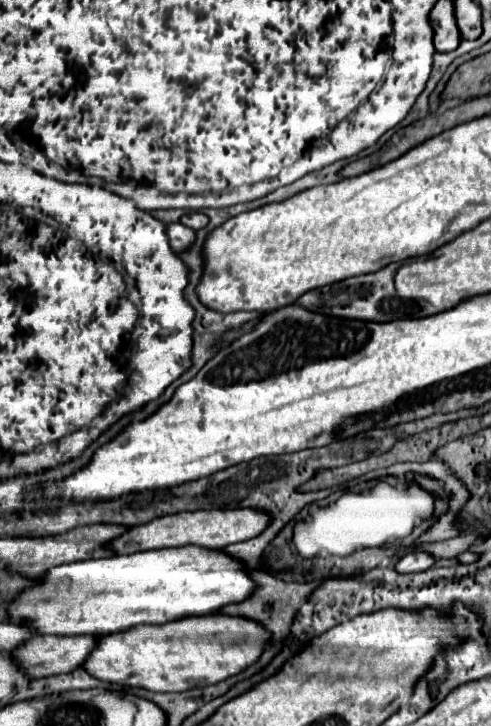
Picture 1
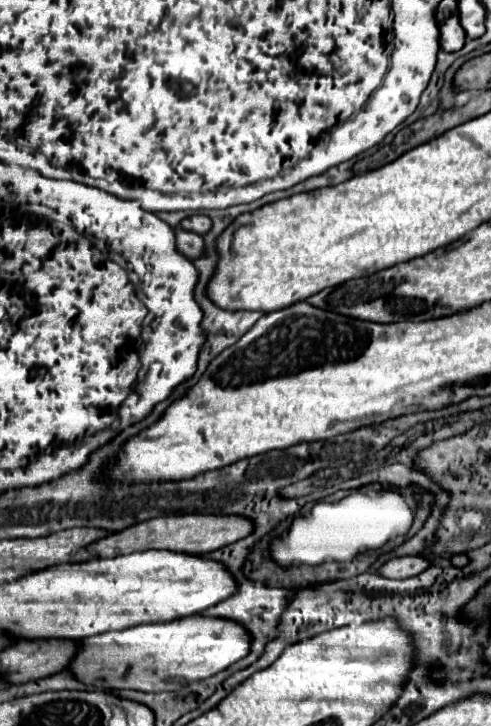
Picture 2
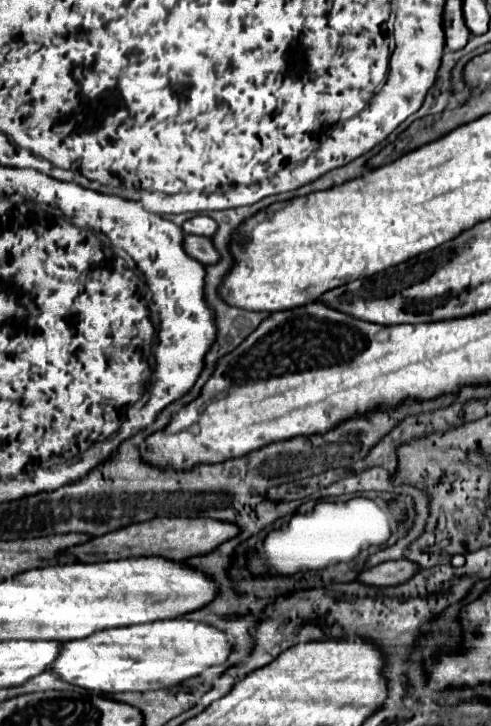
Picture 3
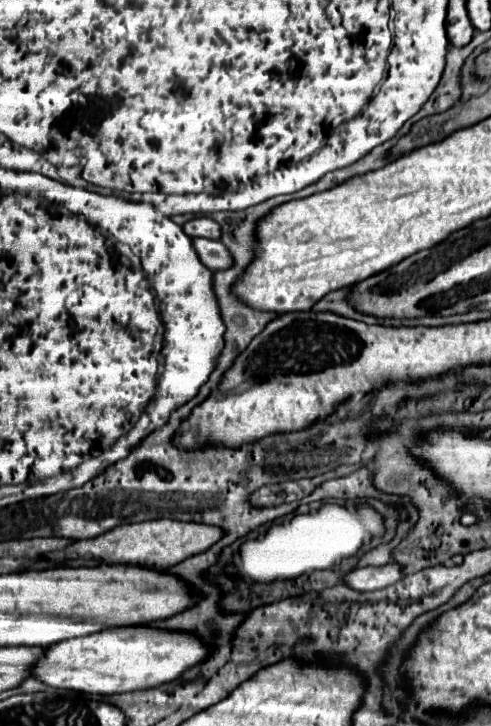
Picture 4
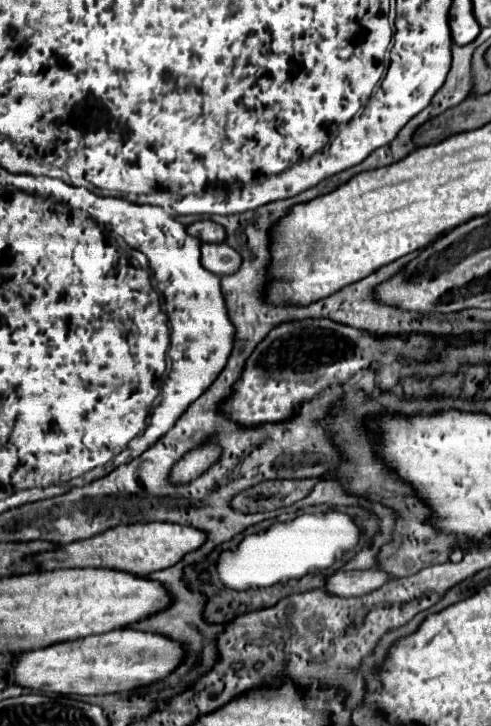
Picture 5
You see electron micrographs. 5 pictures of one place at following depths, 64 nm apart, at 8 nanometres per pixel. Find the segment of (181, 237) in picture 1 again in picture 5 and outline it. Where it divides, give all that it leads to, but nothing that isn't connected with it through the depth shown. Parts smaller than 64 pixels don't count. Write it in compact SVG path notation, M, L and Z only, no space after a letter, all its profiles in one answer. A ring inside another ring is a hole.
M202 244L202 266L218 276L234 274L240 268L240 254L228 244Z

